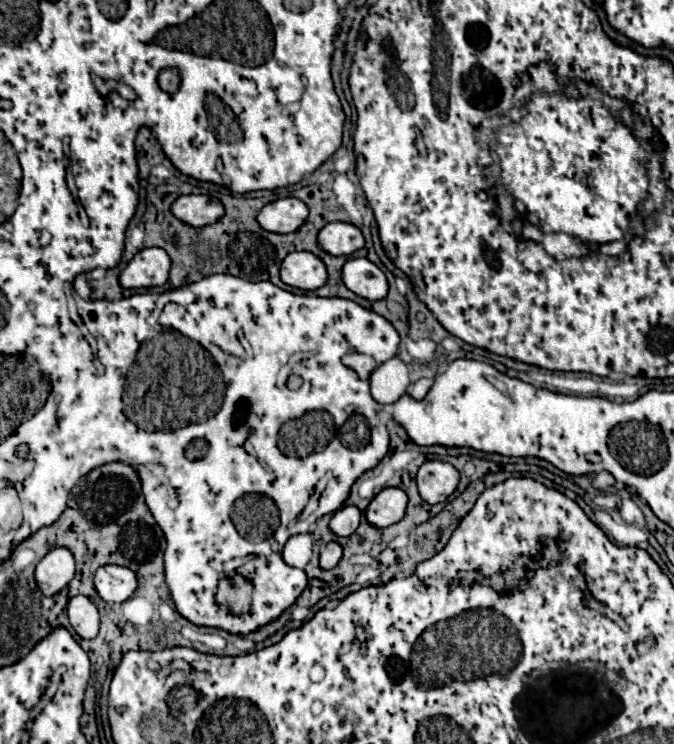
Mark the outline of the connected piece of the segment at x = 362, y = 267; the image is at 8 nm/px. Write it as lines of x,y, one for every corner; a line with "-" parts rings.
350,258
342,268
342,280
348,290
366,300
382,300
388,294
384,272
368,258

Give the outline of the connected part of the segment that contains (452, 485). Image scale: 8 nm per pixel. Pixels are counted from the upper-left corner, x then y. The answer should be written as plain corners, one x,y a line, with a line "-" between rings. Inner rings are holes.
428,460
420,466
416,482
422,500
426,500
428,504
438,504
446,502
448,496
456,490
460,482
460,472
448,462

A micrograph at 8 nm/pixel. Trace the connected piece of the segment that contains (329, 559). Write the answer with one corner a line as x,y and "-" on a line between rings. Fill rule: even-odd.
328,542
320,552
320,566
324,570
330,570
340,562
340,558
342,558
342,546
338,542

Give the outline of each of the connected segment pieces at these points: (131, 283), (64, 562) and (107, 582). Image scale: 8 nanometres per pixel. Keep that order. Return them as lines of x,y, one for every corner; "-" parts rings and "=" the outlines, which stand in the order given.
142,248
120,274
124,288
152,288
168,280
170,258
162,248
=
52,548
36,566
36,584
46,596
66,588
74,576
74,556
68,548
=
106,564
98,568
94,576
94,586
102,600
124,602
138,588
138,578
136,572
130,568
122,568
118,564

